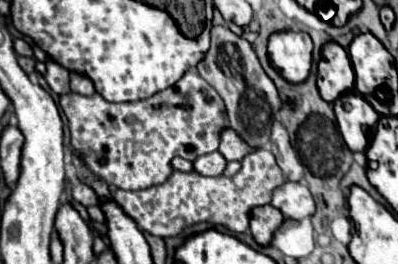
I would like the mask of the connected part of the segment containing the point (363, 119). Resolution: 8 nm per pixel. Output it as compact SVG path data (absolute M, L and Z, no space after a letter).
M345 93L335 103L335 115L339 131L351 151L365 151L369 147L369 139L373 135L373 127L377 125L377 111L361 99L357 93Z

